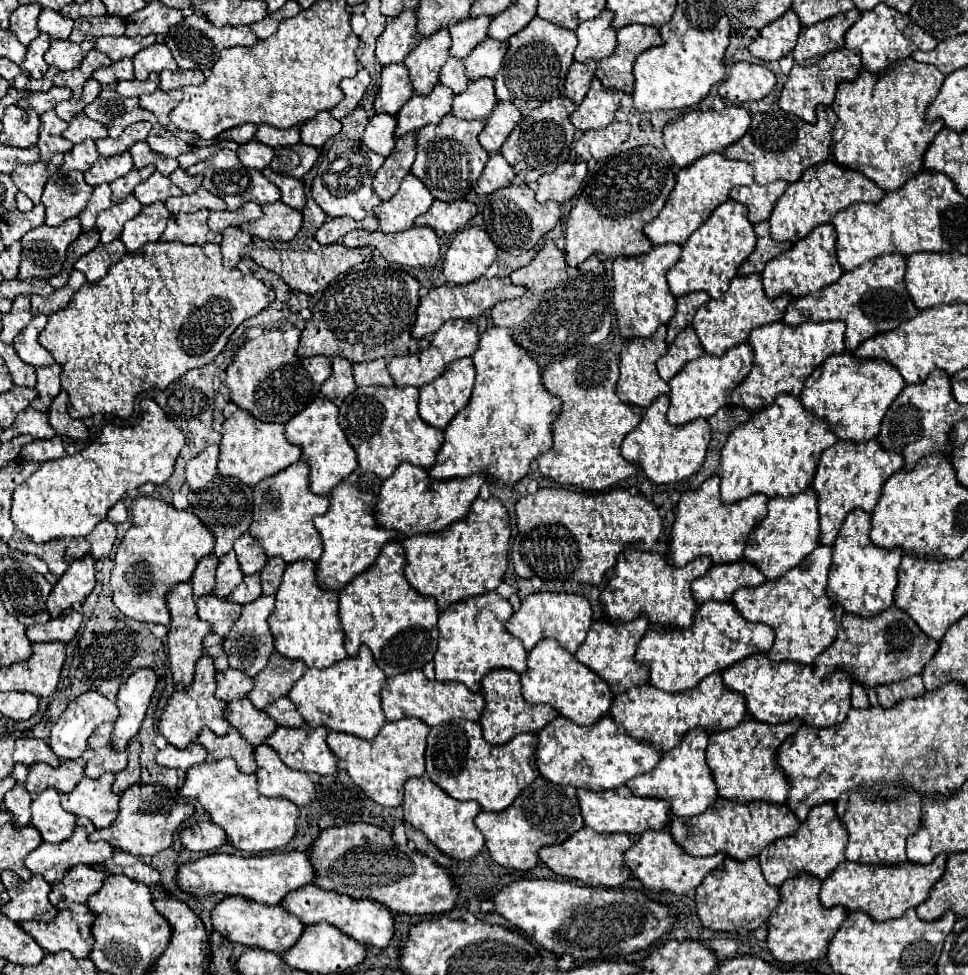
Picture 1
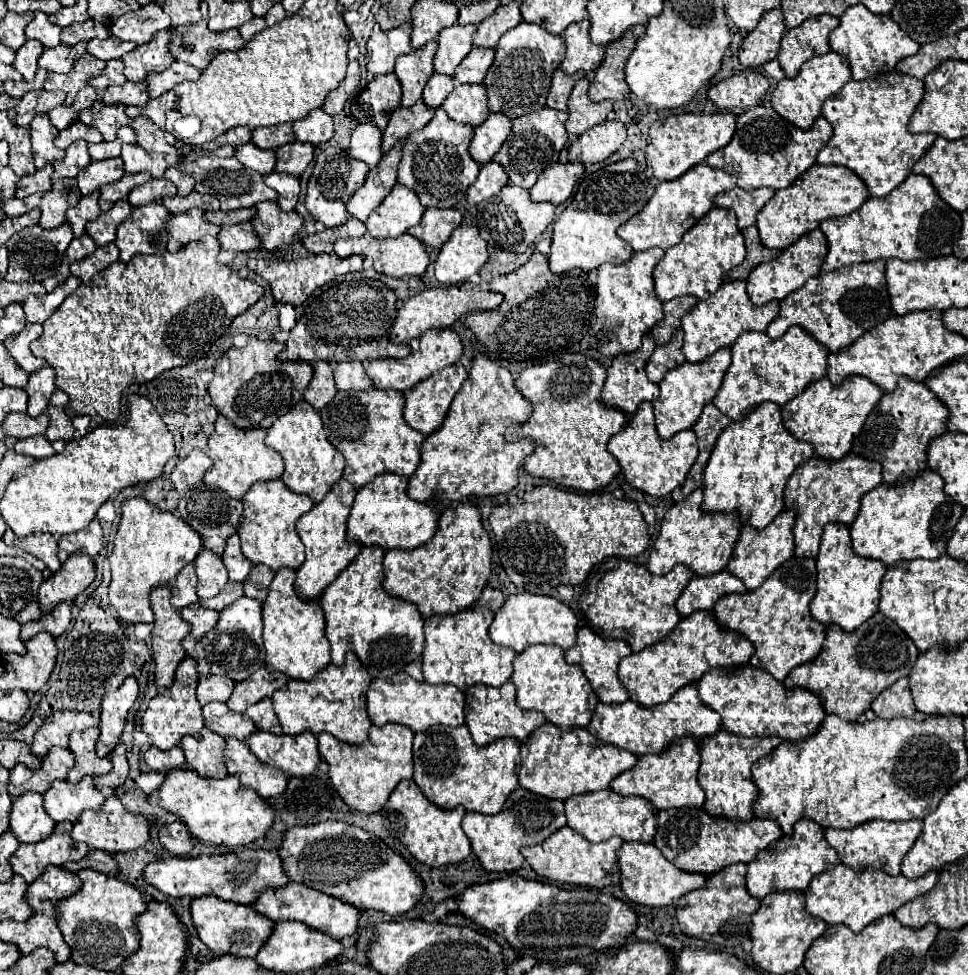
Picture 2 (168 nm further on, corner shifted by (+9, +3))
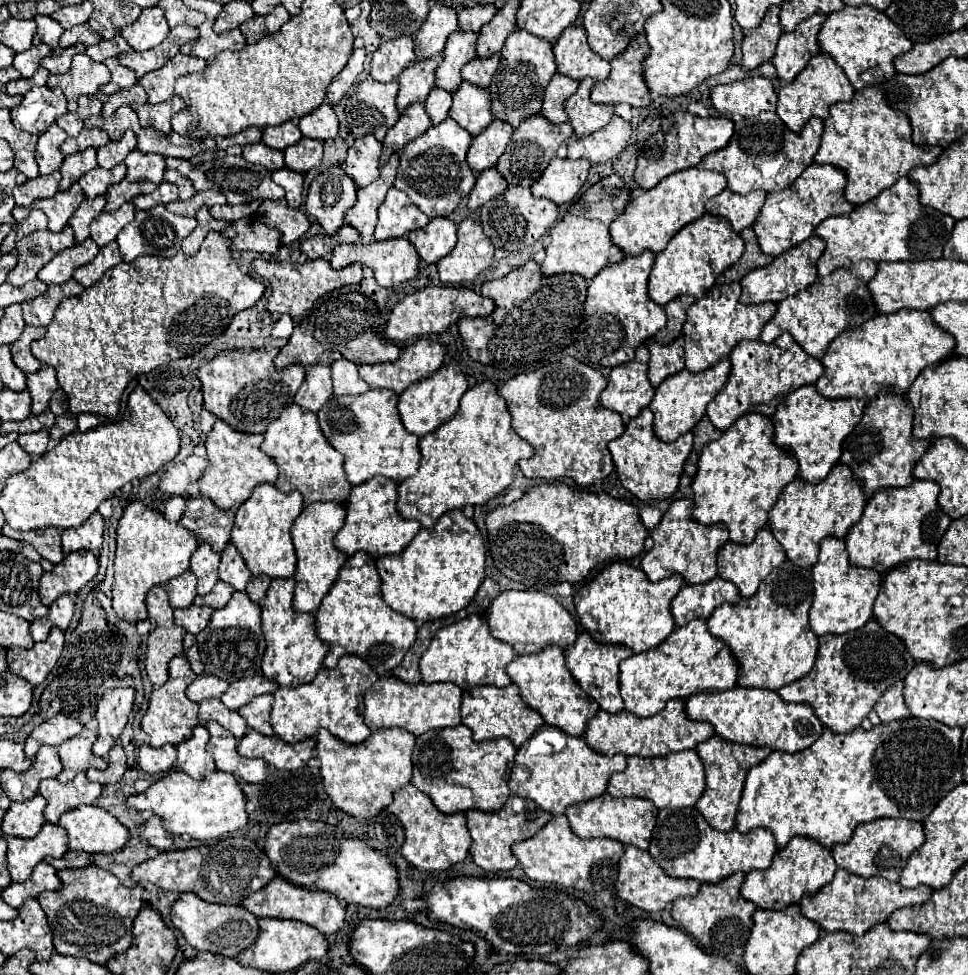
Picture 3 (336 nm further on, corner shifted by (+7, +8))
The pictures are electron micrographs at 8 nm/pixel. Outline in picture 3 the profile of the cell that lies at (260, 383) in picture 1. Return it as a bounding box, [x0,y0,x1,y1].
[197,349,305,433]

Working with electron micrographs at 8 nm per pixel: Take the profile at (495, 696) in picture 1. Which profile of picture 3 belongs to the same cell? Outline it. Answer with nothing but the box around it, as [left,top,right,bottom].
[461,685,545,747]

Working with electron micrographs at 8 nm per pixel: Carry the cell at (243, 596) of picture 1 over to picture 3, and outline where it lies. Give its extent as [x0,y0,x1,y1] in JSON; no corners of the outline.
[193,581,233,609]

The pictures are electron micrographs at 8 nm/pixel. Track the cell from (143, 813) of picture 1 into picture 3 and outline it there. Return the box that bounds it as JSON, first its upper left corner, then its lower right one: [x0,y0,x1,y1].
[57,805,129,853]

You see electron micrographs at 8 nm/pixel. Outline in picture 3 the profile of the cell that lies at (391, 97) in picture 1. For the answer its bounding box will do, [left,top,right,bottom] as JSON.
[345,79,399,141]

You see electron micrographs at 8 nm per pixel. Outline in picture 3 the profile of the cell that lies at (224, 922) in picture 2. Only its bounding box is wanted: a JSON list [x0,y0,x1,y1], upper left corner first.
[171,893,259,957]

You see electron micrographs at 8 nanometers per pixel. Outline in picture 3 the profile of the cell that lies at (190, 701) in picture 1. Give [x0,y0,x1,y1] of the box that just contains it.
[141,655,199,747]

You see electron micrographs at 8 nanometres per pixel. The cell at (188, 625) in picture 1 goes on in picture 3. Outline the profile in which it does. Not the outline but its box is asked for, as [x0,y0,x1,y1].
[145,585,185,687]

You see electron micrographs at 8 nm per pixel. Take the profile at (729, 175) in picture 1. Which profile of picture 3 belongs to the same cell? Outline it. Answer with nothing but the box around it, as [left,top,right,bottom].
[609,167,725,255]

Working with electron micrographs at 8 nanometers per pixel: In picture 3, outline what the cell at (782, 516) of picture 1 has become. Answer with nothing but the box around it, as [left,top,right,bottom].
[717,527,785,597]

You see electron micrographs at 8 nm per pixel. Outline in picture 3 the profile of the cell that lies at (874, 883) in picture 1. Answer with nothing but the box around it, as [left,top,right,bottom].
[801,869,931,935]

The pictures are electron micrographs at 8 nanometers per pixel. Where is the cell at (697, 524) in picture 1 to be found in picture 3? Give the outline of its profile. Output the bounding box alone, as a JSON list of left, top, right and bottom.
[641,499,729,583]

